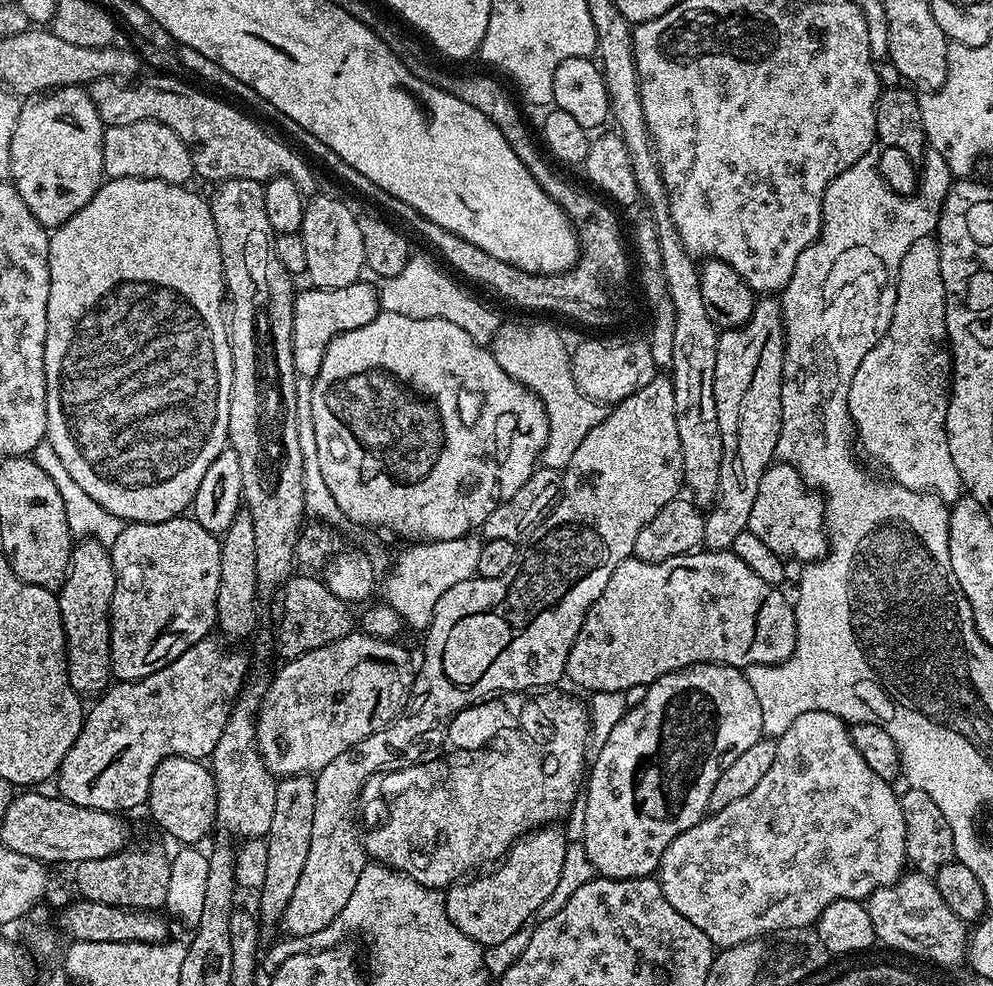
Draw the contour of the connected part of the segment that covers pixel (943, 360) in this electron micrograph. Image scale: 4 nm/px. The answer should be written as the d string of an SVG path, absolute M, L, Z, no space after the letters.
M923 236L906 250L900 273L896 279L894 314L886 334L882 334L875 346L862 358L862 366L854 370L854 382L850 382L848 409L852 419L855 439L877 460L884 464L889 477L895 483L915 492L931 492L939 500L951 506L960 499L962 485L958 466L950 458L950 446L946 434L948 398L952 390L952 353L948 346L946 330L946 290L940 269L940 245L932 236Z

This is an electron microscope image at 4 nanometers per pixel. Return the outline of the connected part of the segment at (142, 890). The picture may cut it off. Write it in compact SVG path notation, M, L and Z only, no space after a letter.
M135 848L115 852L106 858L94 858L75 865L76 888L81 897L106 906L160 910L167 902L170 883L171 859L160 848Z

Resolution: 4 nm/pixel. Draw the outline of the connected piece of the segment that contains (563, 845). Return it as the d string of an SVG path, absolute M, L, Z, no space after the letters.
M549 826L528 833L513 844L502 863L489 871L493 871L489 876L465 879L443 893L448 917L462 934L474 938L482 946L506 942L510 934L535 917L538 906L550 898L558 886L558 878L566 870L564 859L568 856L568 840L558 829Z

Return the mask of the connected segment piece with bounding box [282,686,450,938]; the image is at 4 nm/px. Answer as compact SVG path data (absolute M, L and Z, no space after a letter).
M412 686L404 711L387 724L382 730L362 738L350 750L342 750L338 758L326 762L326 766L315 773L316 797L314 798L314 826L310 830L310 854L306 854L306 866L298 886L290 897L290 906L286 906L282 928L289 937L303 936L311 938L318 934L350 902L354 886L358 886L358 877L366 863L364 841L358 831L358 801L365 782L378 772L394 768L404 768L415 764L429 752L420 746L420 732L436 722L438 712L450 712L444 704L434 700L430 686Z

